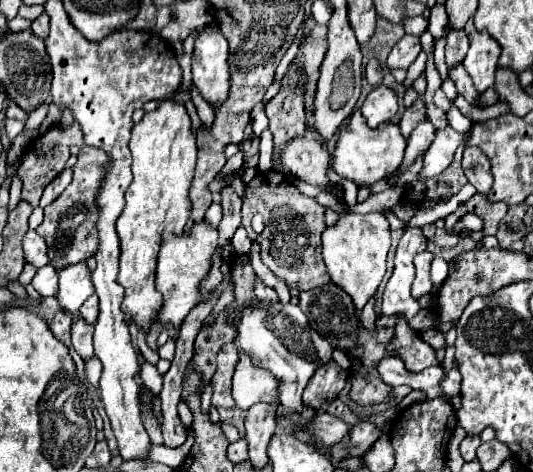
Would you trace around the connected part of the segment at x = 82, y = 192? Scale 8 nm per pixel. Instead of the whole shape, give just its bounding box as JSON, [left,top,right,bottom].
[36,146,110,270]

